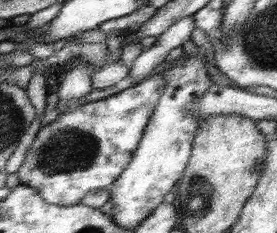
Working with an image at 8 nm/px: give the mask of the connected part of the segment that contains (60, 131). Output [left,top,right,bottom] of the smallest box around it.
[18,73,166,206]

